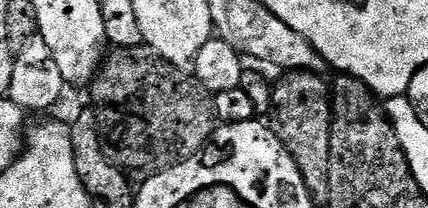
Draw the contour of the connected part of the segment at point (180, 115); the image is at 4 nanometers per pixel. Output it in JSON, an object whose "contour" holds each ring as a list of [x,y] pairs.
{"contour":[[[146,44],[124,50],[112,49],[104,57],[103,64],[89,87],[89,93],[99,105],[94,107],[93,113],[105,139],[107,159],[124,174],[136,179],[139,177],[139,180],[149,179],[170,166],[176,166],[183,159],[193,157],[210,142],[217,129],[213,95],[186,69],[170,66]]]}

